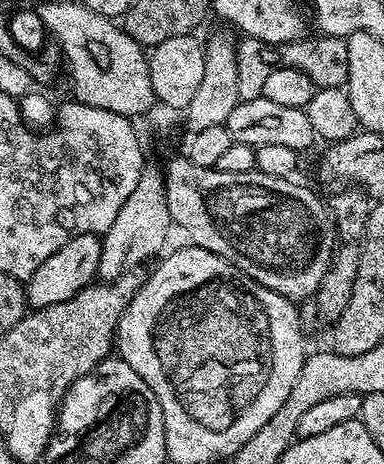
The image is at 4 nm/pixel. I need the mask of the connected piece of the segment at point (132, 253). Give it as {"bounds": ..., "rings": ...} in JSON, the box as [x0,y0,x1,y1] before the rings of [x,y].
{"bounds":[99,166,173,281],"rings":[[[145,166],[144,172],[138,177],[138,185],[134,185],[130,197],[126,197],[122,209],[118,209],[114,225],[110,225],[110,229],[104,232],[101,238],[102,261],[99,278],[104,281],[119,279],[128,271],[144,265],[140,263],[146,262],[147,259],[155,260],[165,250],[163,247],[168,239],[168,230],[173,230],[173,227],[170,209],[166,205],[164,172],[159,166]]]}

